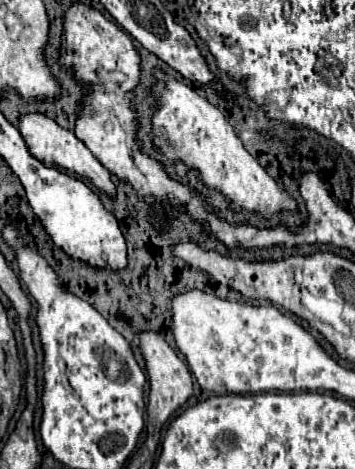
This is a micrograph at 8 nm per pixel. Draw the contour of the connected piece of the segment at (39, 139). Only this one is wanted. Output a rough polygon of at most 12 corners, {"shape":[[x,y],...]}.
{"shape":[[40,112],[18,130],[30,154],[116,198],[110,172],[70,130]]}

